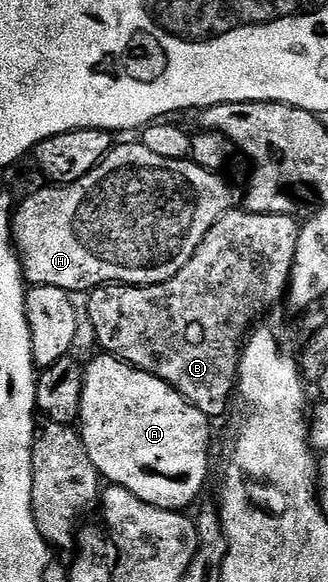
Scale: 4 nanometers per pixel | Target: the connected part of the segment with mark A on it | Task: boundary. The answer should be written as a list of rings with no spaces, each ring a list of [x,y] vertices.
[[[98,353],[84,367],[82,376],[82,407],[78,411],[80,434],[88,449],[88,457],[107,484],[136,493],[140,501],[160,509],[190,509],[198,494],[206,487],[210,475],[210,423],[200,409],[191,405],[176,389],[160,381],[140,367],[132,367],[115,355]]]

